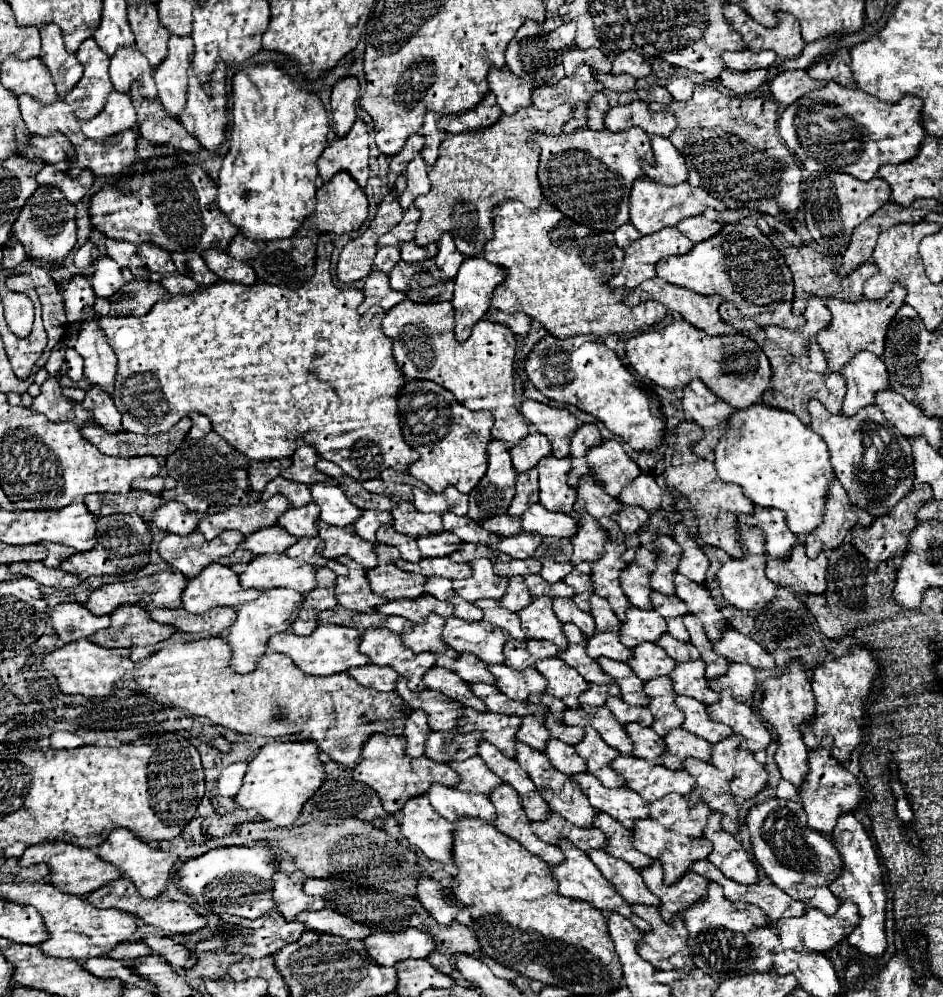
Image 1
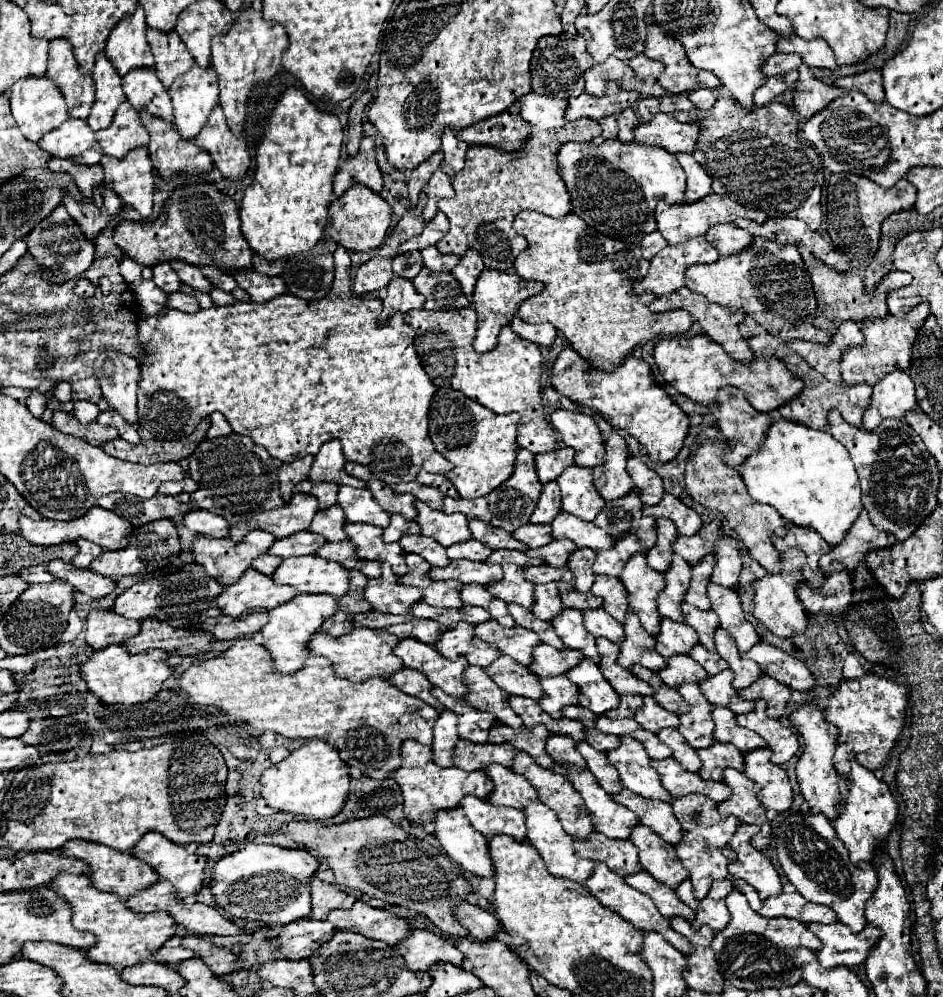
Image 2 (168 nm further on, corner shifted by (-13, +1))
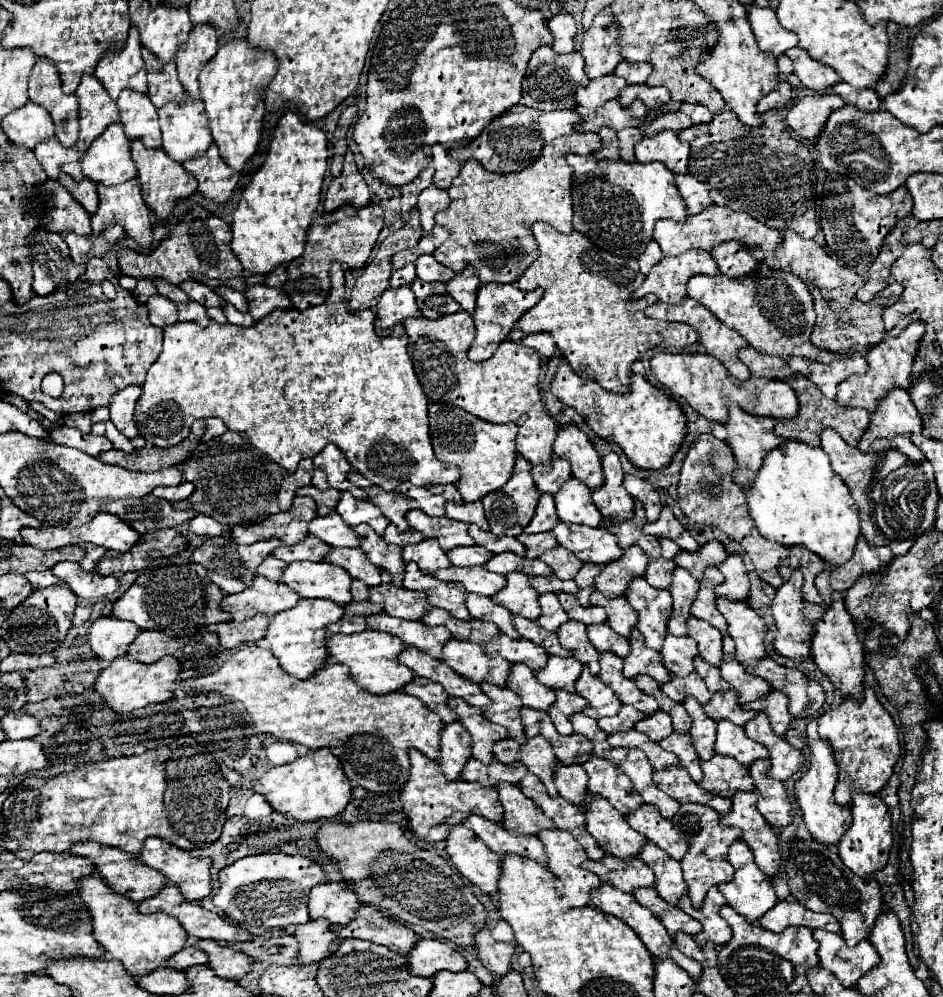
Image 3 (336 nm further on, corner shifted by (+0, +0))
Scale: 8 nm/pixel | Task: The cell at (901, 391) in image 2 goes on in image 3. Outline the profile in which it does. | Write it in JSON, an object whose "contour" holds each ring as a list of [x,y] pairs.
{"contour":[[[892,390],[878,402],[878,410],[870,418],[870,430],[862,436],[858,450],[868,454],[870,446],[878,438],[894,438],[898,434],[920,434],[922,418],[912,404],[906,390]]]}

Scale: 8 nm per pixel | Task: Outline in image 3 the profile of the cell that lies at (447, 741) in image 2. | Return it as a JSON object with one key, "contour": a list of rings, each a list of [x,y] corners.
{"contour":[[[460,722],[446,724],[442,730],[442,758],[440,766],[448,780],[460,780],[464,764],[472,758],[472,738]]]}

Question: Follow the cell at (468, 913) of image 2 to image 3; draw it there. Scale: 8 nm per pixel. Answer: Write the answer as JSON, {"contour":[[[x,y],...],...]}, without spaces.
{"contour":[[[484,928],[476,934],[476,948],[480,952],[480,960],[486,966],[488,972],[492,972],[492,976],[498,980],[502,976],[506,976],[512,970],[512,954],[514,954],[514,946],[512,944],[504,944],[504,942],[496,942],[490,936],[490,930]]]}

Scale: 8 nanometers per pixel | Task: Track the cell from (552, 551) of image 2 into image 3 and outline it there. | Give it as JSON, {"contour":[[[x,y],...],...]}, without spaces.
{"contour":[[[562,546],[548,550],[546,554],[542,554],[540,560],[546,562],[554,570],[554,576],[560,578],[560,580],[574,578],[576,572],[582,568],[582,562],[574,554],[570,554],[570,550],[566,550]]]}

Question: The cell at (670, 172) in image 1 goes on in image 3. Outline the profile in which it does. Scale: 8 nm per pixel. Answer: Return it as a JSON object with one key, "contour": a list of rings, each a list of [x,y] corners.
{"contour":[[[680,174],[676,176],[676,186],[680,190],[680,194],[686,200],[688,206],[688,214],[700,214],[702,210],[706,210],[708,206],[712,206],[714,202],[708,196],[708,186],[698,182],[694,176],[690,174]]]}

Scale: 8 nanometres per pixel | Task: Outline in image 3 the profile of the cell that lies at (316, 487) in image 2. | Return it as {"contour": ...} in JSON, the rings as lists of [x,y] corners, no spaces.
{"contour":[[[320,490],[320,494],[316,494],[314,500],[316,500],[316,504],[318,504],[318,514],[320,514],[320,516],[326,516],[326,514],[330,514],[330,512],[336,508],[336,504],[340,502],[340,492],[338,492],[338,490]]]}

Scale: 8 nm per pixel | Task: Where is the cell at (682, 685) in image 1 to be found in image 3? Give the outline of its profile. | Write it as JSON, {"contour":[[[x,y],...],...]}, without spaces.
{"contour":[[[734,690],[716,692],[714,698],[704,706],[704,712],[708,718],[712,718],[716,722],[718,720],[730,720],[736,726],[744,726],[748,720],[752,720],[756,716],[756,712],[752,712],[752,710],[742,710]]]}

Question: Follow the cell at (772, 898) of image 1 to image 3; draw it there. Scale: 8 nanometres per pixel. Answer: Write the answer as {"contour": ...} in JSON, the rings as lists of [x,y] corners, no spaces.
{"contour":[[[782,900],[772,910],[768,910],[758,924],[770,932],[782,932],[788,926],[808,926],[812,930],[824,928],[828,932],[840,932],[840,922],[830,914],[816,914],[804,908],[796,900]]]}

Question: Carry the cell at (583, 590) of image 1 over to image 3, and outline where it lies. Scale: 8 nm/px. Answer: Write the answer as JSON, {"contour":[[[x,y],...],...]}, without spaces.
{"contour":[[[592,592],[592,604],[606,608],[608,612],[608,626],[618,634],[630,638],[632,630],[638,624],[636,610],[626,602],[626,598],[606,598],[602,592]]]}

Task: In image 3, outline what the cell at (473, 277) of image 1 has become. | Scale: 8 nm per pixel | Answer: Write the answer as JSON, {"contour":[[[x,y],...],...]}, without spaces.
{"contour":[[[482,284],[478,290],[478,300],[476,300],[476,312],[474,312],[474,322],[476,322],[476,340],[472,344],[472,350],[468,352],[468,358],[474,362],[484,362],[488,360],[496,348],[508,340],[508,334],[512,332],[514,324],[520,320],[524,312],[528,312],[532,306],[538,304],[542,298],[544,290],[536,288],[532,292],[522,292],[514,284]]]}

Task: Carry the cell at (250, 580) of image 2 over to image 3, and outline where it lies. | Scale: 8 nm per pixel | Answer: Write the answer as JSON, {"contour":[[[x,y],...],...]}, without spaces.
{"contour":[[[264,576],[254,578],[250,590],[226,596],[222,608],[232,614],[234,622],[244,622],[254,614],[274,616],[278,612],[290,610],[298,604],[300,596],[282,582],[272,582]]]}

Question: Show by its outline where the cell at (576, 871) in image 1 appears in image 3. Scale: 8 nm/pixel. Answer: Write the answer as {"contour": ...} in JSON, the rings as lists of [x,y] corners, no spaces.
{"contour":[[[602,884],[598,890],[594,890],[594,894],[592,894],[592,904],[594,904],[600,912],[610,914],[610,916],[616,916],[616,918],[620,918],[622,922],[626,922],[626,924],[640,936],[640,940],[646,944],[646,948],[652,952],[652,956],[656,956],[656,958],[660,958],[660,960],[672,958],[672,960],[674,960],[682,970],[686,970],[694,980],[698,980],[698,978],[702,976],[702,966],[700,966],[696,960],[686,958],[678,948],[674,950],[674,942],[672,942],[672,938],[666,934],[666,928],[662,926],[662,922],[658,922],[658,918],[656,918],[650,910],[646,910],[642,904],[638,904],[632,894],[622,894],[620,890],[614,890],[614,886]]]}

